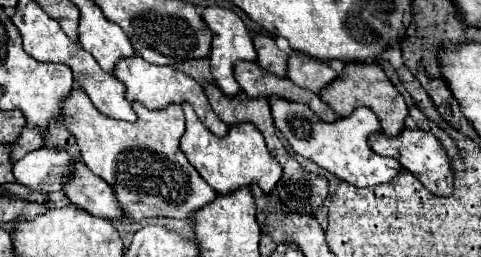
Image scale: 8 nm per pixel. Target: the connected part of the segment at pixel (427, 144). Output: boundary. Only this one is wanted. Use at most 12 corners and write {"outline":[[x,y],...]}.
{"outline":[[404,128],[400,164],[430,192],[452,194],[452,170],[432,132]]}

